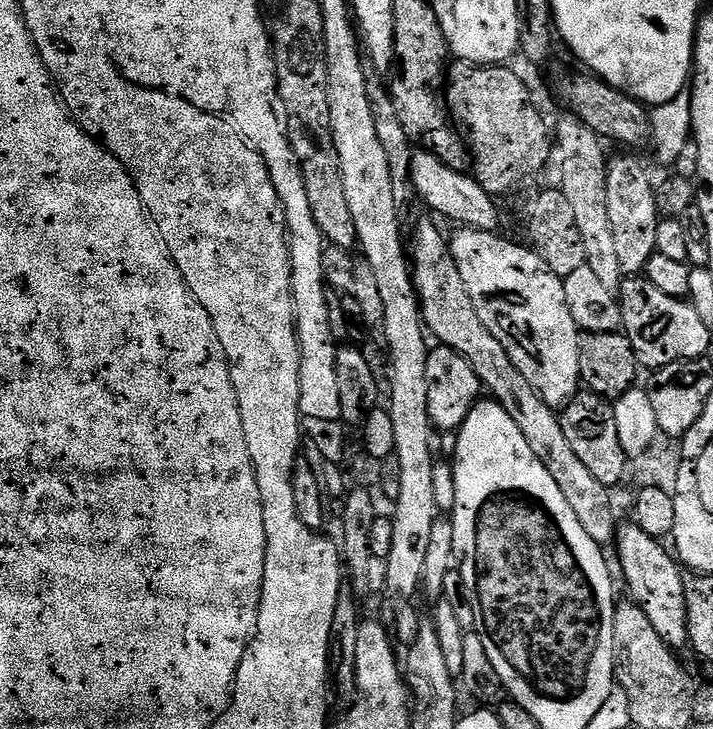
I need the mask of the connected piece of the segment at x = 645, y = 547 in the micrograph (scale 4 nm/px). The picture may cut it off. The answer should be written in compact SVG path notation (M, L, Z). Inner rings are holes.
M634 522L621 523L616 529L614 547L620 551L620 561L624 571L623 583L628 583L632 591L631 599L650 618L654 630L673 648L680 650L688 644L688 623L686 622L686 594L684 593L685 577L680 576L682 568L674 559L673 553L663 548L657 537L646 534ZM673 560L673 561L672 561Z

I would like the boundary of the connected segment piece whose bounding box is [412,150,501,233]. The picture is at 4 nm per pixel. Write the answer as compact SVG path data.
M416 150L412 154L412 184L416 187L417 197L425 200L436 212L441 212L448 220L467 228L477 228L483 232L499 233L500 208L497 201L482 187L475 175L467 172L455 172L443 164L434 153Z

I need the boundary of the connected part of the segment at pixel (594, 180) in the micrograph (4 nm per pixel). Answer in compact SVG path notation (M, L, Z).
M565 114L557 124L554 124L554 144L558 149L558 160L560 156L560 181L558 181L558 187L562 194L566 194L566 198L570 201L571 208L574 209L574 219L578 221L578 234L582 234L582 246L586 246L586 258L584 259L585 265L590 269L594 270L594 274L600 281L605 284L606 290L610 290L614 293L619 293L620 291L620 281L624 276L624 271L622 266L618 266L618 253L616 253L614 247L614 230L610 230L610 210L606 210L606 186L608 185L608 169L610 167L609 157L604 157L604 148L602 145L601 137L597 136L596 132L583 124L577 116L571 114Z

